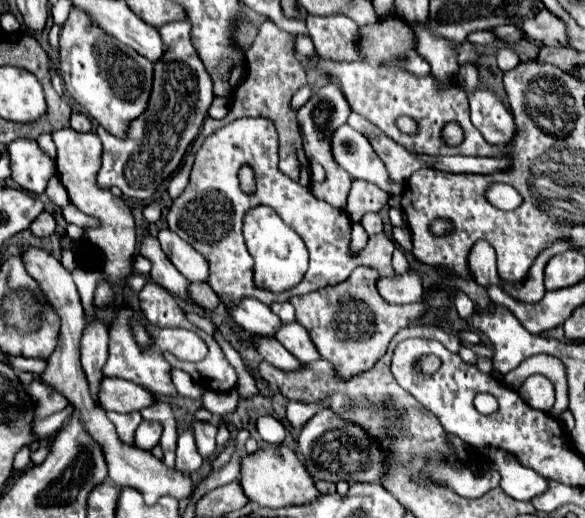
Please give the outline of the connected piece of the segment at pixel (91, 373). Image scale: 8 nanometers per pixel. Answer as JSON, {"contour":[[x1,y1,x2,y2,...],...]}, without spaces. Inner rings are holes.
{"contour":[[98,318,86,322,84,336,80,338,80,360,88,376,90,394,96,400,98,384,102,380,102,366,108,360,108,328]]}

